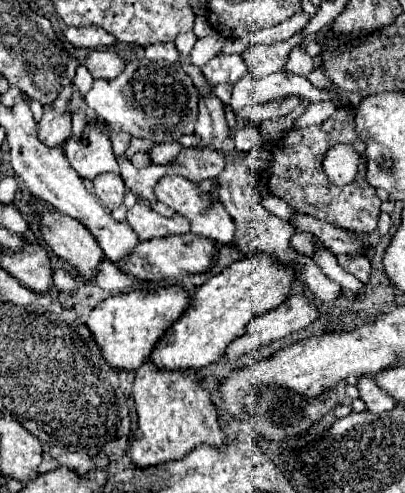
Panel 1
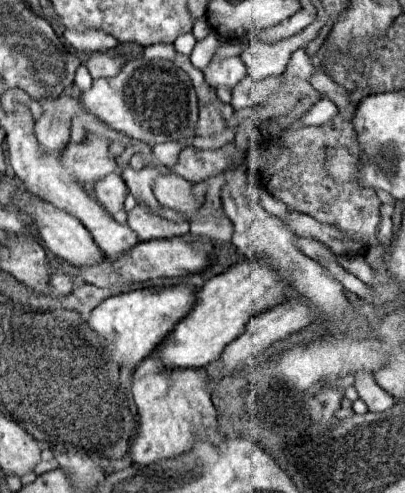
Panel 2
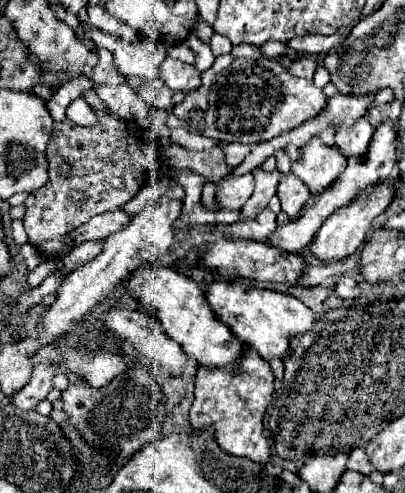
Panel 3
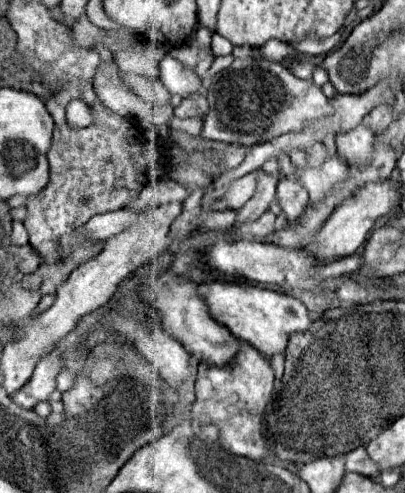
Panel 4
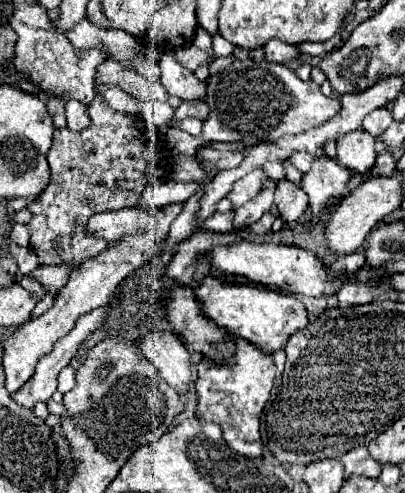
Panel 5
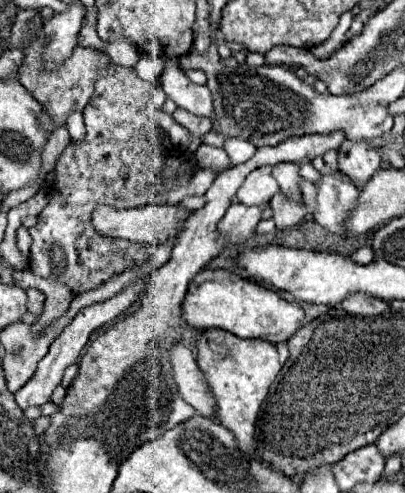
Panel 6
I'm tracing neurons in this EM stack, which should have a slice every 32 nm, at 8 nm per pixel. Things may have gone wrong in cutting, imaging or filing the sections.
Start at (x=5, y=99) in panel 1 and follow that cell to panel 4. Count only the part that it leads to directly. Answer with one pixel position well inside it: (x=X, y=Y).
(x=382, y=117)

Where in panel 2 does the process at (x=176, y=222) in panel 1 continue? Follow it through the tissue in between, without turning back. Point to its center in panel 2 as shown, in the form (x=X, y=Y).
(x=151, y=226)

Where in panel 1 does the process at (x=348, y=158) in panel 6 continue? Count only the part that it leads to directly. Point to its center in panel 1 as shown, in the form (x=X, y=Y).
(x=54, y=127)

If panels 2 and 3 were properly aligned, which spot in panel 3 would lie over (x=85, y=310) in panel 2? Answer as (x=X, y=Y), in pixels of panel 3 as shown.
(x=319, y=310)

